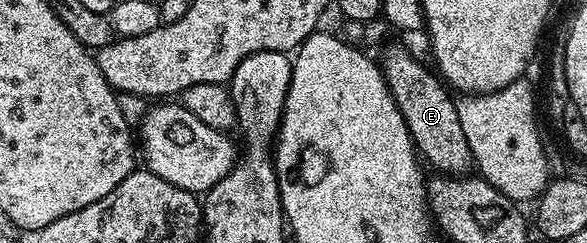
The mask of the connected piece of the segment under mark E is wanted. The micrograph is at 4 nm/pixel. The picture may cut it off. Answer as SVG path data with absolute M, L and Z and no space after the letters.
M405 48L387 49L379 56L379 63L387 86L395 98L395 106L399 106L403 122L407 122L413 147L423 157L424 163L447 176L468 173L473 164L473 155L467 146L467 134L463 134L463 126L459 122L457 100L449 97L450 89L440 75L433 70L428 72Z

